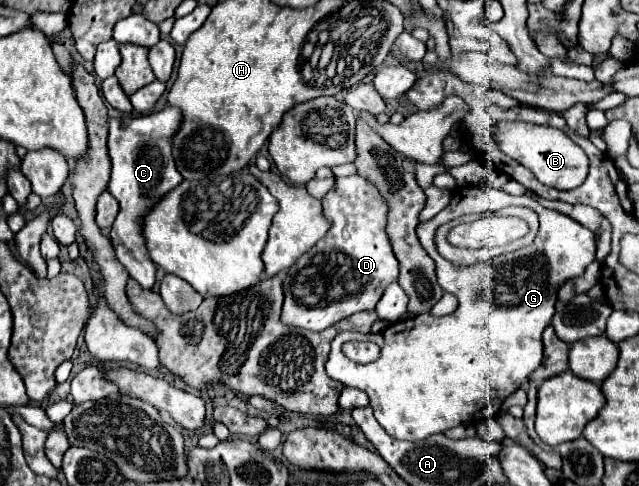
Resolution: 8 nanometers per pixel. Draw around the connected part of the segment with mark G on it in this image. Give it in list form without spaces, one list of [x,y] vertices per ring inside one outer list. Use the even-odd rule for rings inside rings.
[[[488,185],[458,187],[452,195],[450,205],[442,209],[438,215],[434,215],[432,219],[420,223],[416,227],[416,233],[418,233],[422,247],[436,263],[436,275],[438,275],[440,287],[458,297],[456,311],[446,317],[418,315],[414,319],[392,323],[386,327],[386,331],[380,331],[376,335],[372,333],[362,335],[356,331],[340,333],[332,341],[330,359],[326,363],[326,371],[332,379],[344,385],[350,385],[350,387],[358,387],[368,393],[374,417],[384,427],[386,433],[390,433],[396,439],[408,439],[408,441],[426,439],[432,433],[444,433],[450,427],[470,423],[472,419],[480,415],[484,407],[488,405],[500,407],[508,395],[522,389],[528,383],[530,373],[542,361],[542,331],[555,313],[556,293],[560,289],[558,285],[564,285],[568,279],[582,277],[584,269],[594,261],[594,233],[588,227],[580,225],[578,221],[558,211],[544,209],[532,197],[508,195]],[[508,205],[522,205],[538,213],[540,229],[530,247],[524,247],[520,253],[512,253],[512,255],[504,253],[504,257],[496,257],[496,261],[486,261],[486,263],[476,263],[476,265],[466,265],[466,267],[452,265],[450,261],[444,261],[444,257],[440,257],[436,243],[434,243],[434,235],[440,225],[460,215],[480,213],[480,211],[500,211],[502,207],[508,207]],[[348,341],[378,343],[382,349],[380,359],[368,365],[354,363],[342,353],[342,345]]]

